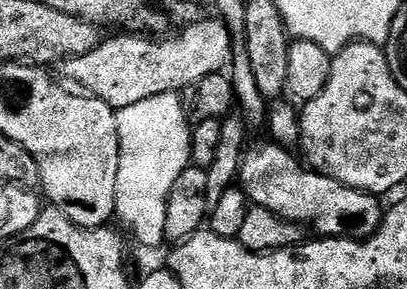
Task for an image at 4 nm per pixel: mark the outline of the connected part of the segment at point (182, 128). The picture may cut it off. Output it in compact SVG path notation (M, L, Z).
M174 92L148 96L148 100L140 100L140 104L117 111L117 116L120 172L116 172L114 213L140 245L163 245L166 198L172 192L172 184L176 184L176 176L191 165L191 123L186 121L181 97Z

